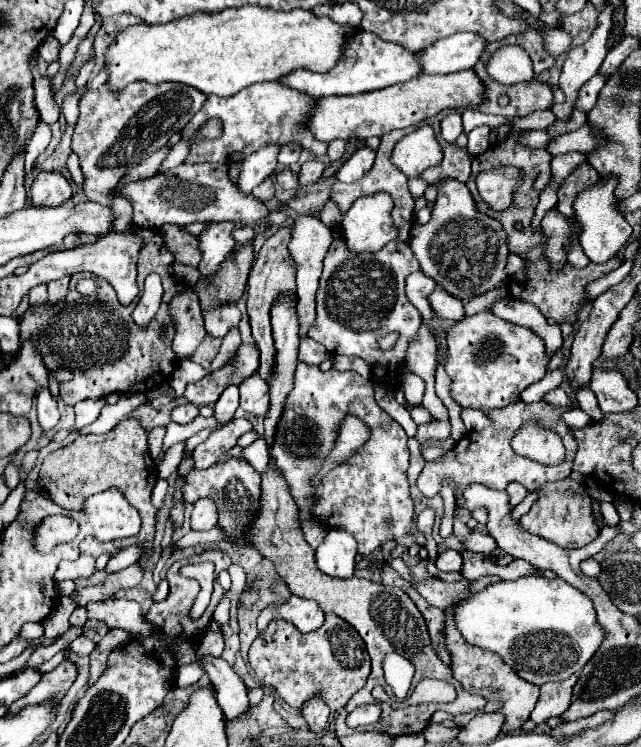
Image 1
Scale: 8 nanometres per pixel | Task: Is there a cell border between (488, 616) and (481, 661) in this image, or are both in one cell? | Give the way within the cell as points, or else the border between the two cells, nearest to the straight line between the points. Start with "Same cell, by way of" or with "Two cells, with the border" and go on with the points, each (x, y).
Two cells, with the border (458, 631), (461, 633), (462, 639), (470, 647), (494, 652), (494, 655), (499, 655), (500, 659), (509, 665)

